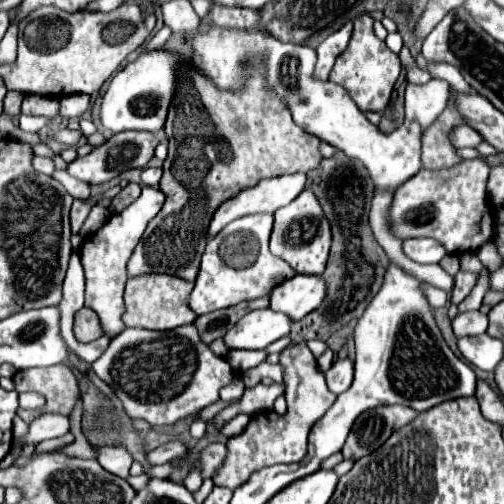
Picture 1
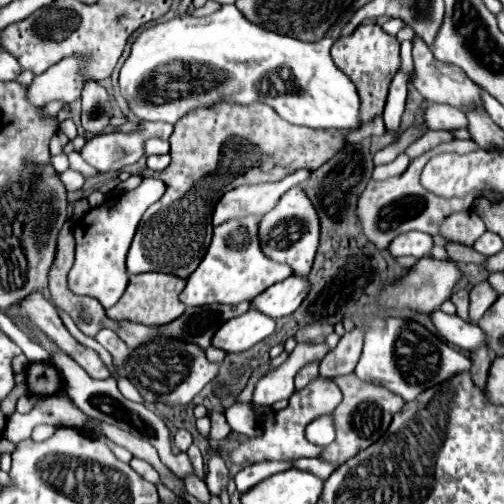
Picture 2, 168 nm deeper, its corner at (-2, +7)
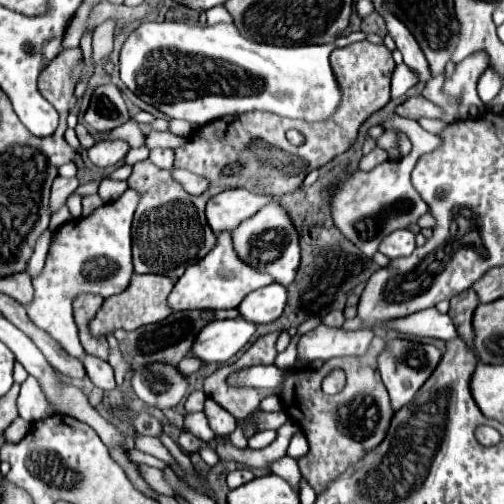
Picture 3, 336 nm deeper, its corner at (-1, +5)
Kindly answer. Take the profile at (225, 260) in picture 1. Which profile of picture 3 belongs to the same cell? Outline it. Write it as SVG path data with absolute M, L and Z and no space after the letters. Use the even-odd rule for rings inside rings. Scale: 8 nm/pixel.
M221 233L219 235L219 243L217 247L207 253L199 263L187 267L187 271L177 279L173 291L167 297L169 307L173 307L173 311L191 311L191 309L235 309L245 295L249 295L251 291L265 287L273 283L273 279L257 269L251 269L249 265L245 265L233 251L231 245L231 233Z

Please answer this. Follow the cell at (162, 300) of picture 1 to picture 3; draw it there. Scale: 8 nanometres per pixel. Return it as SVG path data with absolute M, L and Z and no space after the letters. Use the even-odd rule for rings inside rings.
M133 275L131 285L113 297L107 297L101 305L101 311L93 317L93 321L89 323L89 331L95 337L113 333L115 329L123 329L123 331L135 331L143 325L149 323L157 323L163 321L165 317L169 317L173 311L167 305L167 295L173 287L173 281L165 275Z

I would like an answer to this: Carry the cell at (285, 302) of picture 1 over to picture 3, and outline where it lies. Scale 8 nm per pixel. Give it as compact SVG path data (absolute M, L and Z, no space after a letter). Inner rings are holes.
M271 283L247 295L243 303L239 303L237 311L239 317L259 325L259 323L275 321L283 313L285 303L287 303L287 289L279 283Z

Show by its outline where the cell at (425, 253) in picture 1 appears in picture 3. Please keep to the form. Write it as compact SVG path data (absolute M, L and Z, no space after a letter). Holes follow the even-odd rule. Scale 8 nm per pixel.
M399 229L391 235L387 235L387 239L381 241L379 245L379 251L389 257L389 259L395 259L395 257L405 257L405 255L411 255L413 249L415 249L415 235L407 229Z

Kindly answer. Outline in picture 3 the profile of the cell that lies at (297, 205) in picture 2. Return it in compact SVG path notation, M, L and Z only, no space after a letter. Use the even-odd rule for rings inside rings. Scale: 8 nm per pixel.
M279 203L265 205L259 213L243 221L237 229L231 231L231 241L235 247L235 253L239 253L239 259L243 259L247 265L255 267L257 271L263 271L273 277L273 281L281 285L289 285L295 279L295 271L299 267L299 237L297 231Z

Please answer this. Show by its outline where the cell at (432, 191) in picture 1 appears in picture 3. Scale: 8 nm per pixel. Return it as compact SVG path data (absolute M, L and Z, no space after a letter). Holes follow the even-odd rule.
M395 113L389 115L381 123L381 127L383 131L389 131L389 129L405 131L413 143L411 153L397 161L383 161L371 171L357 169L355 175L349 175L343 183L339 183L339 187L335 187L331 195L331 217L335 227L339 227L339 231L351 243L355 243L355 247L359 247L361 253L367 257L373 257L383 237L387 237L397 229L405 229L411 223L417 223L419 217L427 213L427 203L419 197L419 193L411 185L411 171L421 155L433 151L441 143L437 135L425 131L417 121L403 119Z

